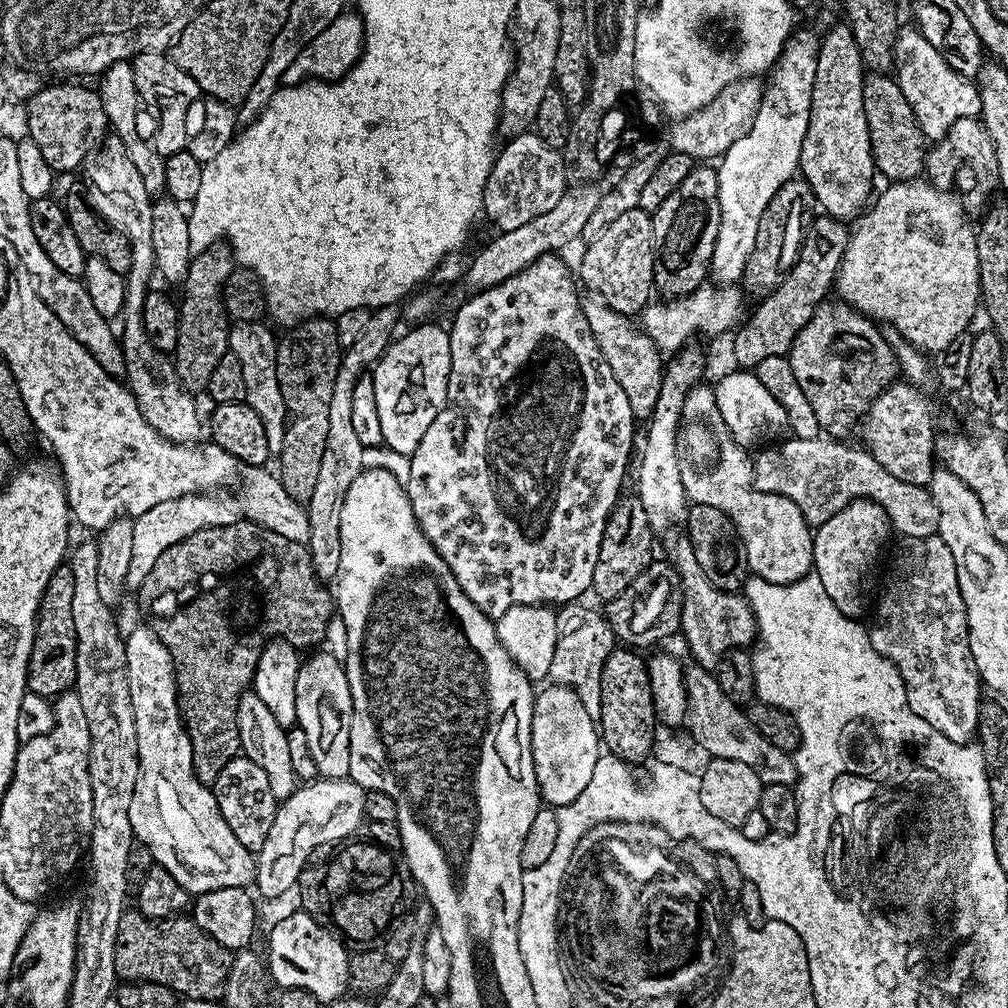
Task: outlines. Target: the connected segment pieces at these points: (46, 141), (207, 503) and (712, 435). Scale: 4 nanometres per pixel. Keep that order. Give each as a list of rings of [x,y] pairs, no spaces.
[[[52,82],[41,86],[26,100],[28,109],[27,139],[38,142],[42,158],[52,167],[53,173],[72,172],[89,159],[88,151],[105,139],[109,131],[108,119],[100,101],[99,91],[83,88],[70,82]]]
[[[197,494],[194,496],[183,496],[182,498],[174,498],[170,502],[158,502],[158,506],[150,506],[150,510],[146,510],[146,514],[135,517],[132,533],[134,534],[134,554],[130,558],[130,570],[126,581],[127,587],[132,590],[139,589],[142,582],[146,582],[146,574],[150,574],[150,570],[154,570],[154,562],[158,562],[158,558],[162,558],[162,554],[170,546],[174,546],[178,542],[182,542],[186,538],[190,538],[190,534],[198,534],[198,530],[206,530],[214,526],[226,526],[227,524],[237,523],[236,508],[228,500],[219,500],[216,494]]]
[[[701,382],[696,385],[695,388],[686,394],[686,402],[682,406],[682,414],[680,415],[680,425],[676,431],[676,457],[678,458],[678,474],[682,474],[682,486],[684,487],[684,493],[688,496],[689,501],[692,504],[705,504],[706,506],[714,506],[719,512],[724,513],[728,517],[729,521],[738,529],[739,539],[744,539],[744,545],[742,545],[743,551],[746,553],[746,559],[749,566],[749,571],[758,577],[763,578],[764,581],[768,581],[774,585],[788,585],[795,581],[801,580],[802,577],[811,573],[813,562],[813,531],[811,525],[805,519],[798,506],[794,505],[790,499],[784,495],[775,495],[773,492],[758,492],[755,484],[752,482],[752,466],[753,461],[750,459],[749,453],[744,449],[741,444],[732,437],[730,430],[726,426],[726,422],[722,422],[722,410],[718,410],[718,402],[716,401],[715,387],[706,386],[707,383]]]

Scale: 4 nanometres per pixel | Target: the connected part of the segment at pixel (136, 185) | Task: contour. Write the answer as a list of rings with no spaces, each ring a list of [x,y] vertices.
[[[109,135],[104,142],[106,146],[106,157],[100,156],[96,162],[94,160],[87,161],[84,166],[87,176],[90,178],[89,185],[93,188],[89,191],[92,200],[92,207],[109,223],[113,228],[118,229],[128,239],[130,246],[130,270],[126,274],[124,285],[126,286],[126,298],[124,299],[125,316],[125,332],[121,334],[120,348],[124,351],[124,376],[126,377],[126,387],[132,396],[138,402],[138,406],[142,410],[142,418],[146,418],[146,422],[150,426],[154,426],[154,430],[164,440],[170,440],[174,444],[196,444],[201,439],[200,436],[200,412],[196,409],[197,397],[193,393],[187,392],[182,386],[182,382],[178,382],[178,374],[176,366],[171,355],[159,352],[150,342],[150,338],[146,338],[146,330],[142,326],[142,306],[146,294],[150,290],[148,284],[152,280],[152,272],[157,271],[156,255],[154,254],[153,242],[153,206],[154,200],[151,193],[146,190],[145,182],[142,181],[141,174],[135,169],[134,164],[130,160],[130,156],[126,153],[125,147],[122,146],[121,140],[116,135]]]

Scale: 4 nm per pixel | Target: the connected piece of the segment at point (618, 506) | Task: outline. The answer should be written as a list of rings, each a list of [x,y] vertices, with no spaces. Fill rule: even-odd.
[[[639,495],[627,496],[617,500],[615,506],[612,507],[598,554],[598,566],[594,566],[591,591],[596,592],[601,602],[625,595],[641,579],[639,576],[647,570],[648,563],[652,560],[654,529],[648,520]]]

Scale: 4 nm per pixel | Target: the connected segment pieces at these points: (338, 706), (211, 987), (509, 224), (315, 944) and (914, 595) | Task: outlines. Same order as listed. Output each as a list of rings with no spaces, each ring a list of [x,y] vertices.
[[[316,650],[312,657],[305,659],[298,670],[296,683],[296,724],[305,731],[311,757],[323,779],[343,780],[350,770],[350,726],[352,725],[352,699],[350,682],[344,673],[341,660],[334,658],[327,650]]]
[[[125,910],[118,918],[118,938],[114,942],[116,975],[124,982],[161,984],[189,1000],[215,1000],[224,996],[224,985],[232,969],[233,949],[210,938],[187,915],[169,916],[166,920],[148,920],[139,910]]]
[[[529,130],[513,136],[506,143],[502,152],[499,151],[493,159],[483,194],[483,215],[500,232],[516,230],[551,210],[567,191],[566,178],[570,176],[563,153],[550,147],[535,132]]]
[[[299,910],[289,916],[284,916],[267,933],[266,938],[268,938],[266,968],[270,976],[272,972],[280,988],[305,988],[321,1002],[334,1001],[349,991],[349,949],[335,931],[319,924],[312,913]]]
[[[939,534],[914,538],[909,536],[899,541],[900,549],[892,560],[884,593],[876,604],[876,617],[868,628],[868,637],[878,654],[892,663],[902,678],[908,692],[908,704],[934,730],[946,734],[952,742],[969,743],[976,736],[978,710],[982,703],[982,681],[974,666],[968,641],[966,606],[962,602],[962,590],[958,586],[958,570],[950,546],[942,542]]]

